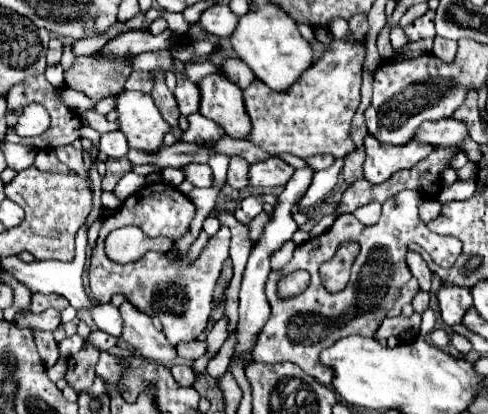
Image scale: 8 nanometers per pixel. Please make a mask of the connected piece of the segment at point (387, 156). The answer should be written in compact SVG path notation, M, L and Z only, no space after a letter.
M367 136L365 138L365 178L369 184L381 184L389 180L395 172L415 166L419 160L427 158L433 152L433 146L419 144L419 142L407 142L405 146L389 146L381 144L377 138Z

